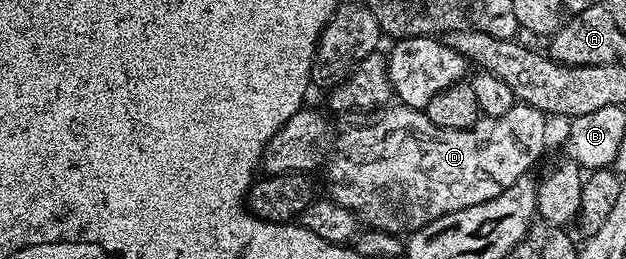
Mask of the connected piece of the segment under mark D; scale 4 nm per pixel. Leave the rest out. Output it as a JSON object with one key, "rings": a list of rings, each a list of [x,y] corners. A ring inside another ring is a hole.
{"rings":[[[401,102],[391,103],[389,106],[377,109],[365,117],[363,124],[354,124],[351,128],[346,128],[337,133],[336,143],[325,161],[326,168],[326,188],[329,199],[339,206],[353,212],[363,225],[371,229],[378,229],[384,232],[395,234],[409,234],[424,225],[429,224],[437,216],[443,216],[456,210],[464,210],[468,206],[476,206],[480,202],[488,202],[492,198],[499,196],[506,188],[511,188],[522,176],[527,175],[534,162],[541,156],[542,150],[546,146],[546,120],[547,113],[536,110],[527,104],[516,102],[512,110],[508,110],[503,116],[482,116],[470,128],[441,128],[436,126],[427,118],[425,111],[417,108],[410,108]]]}

